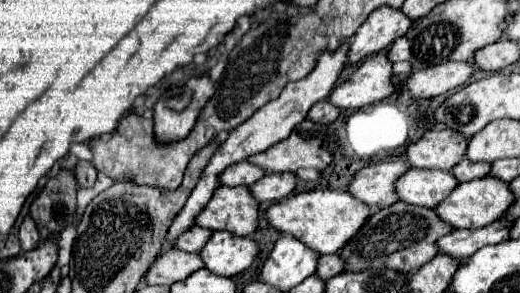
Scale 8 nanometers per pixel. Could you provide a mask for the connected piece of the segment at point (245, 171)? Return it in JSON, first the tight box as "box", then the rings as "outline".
{"box":[221,161,265,187],"outline":[[[243,161],[237,165],[231,165],[223,175],[221,175],[221,183],[229,185],[229,187],[237,187],[237,185],[253,185],[255,181],[259,181],[265,175],[265,169],[259,169],[257,165]]]}

